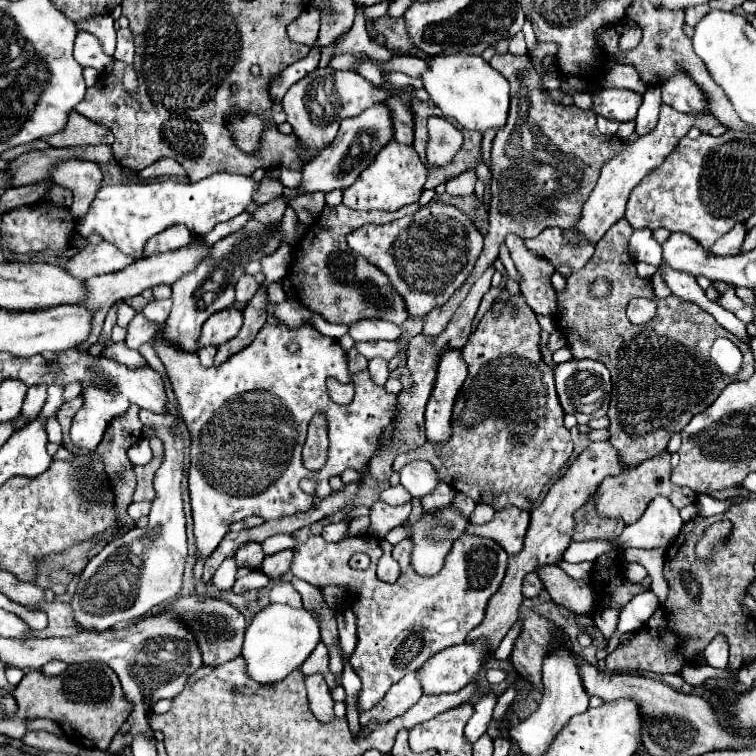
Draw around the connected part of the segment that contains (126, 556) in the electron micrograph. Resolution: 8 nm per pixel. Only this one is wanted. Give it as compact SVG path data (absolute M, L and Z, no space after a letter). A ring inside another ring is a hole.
M140 410L140 420L144 426L154 428L154 434L164 444L164 460L154 476L156 498L150 510L150 524L146 528L136 528L110 540L100 554L96 554L84 568L72 608L74 618L80 626L94 632L104 632L132 618L148 614L154 606L168 602L178 596L182 586L184 558L186 558L186 528L182 510L182 464L184 464L184 442L176 426L176 416L172 412L156 414L150 410Z

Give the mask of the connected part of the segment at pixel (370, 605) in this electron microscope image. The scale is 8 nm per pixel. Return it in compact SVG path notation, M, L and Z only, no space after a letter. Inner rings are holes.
M364 534L346 538L334 544L324 542L322 536L310 536L294 552L290 572L312 586L336 586L346 594L355 596L352 610L356 614L358 644L350 656L350 666L362 680L358 692L358 712L374 708L404 674L416 672L428 656L462 644L466 634L480 624L490 596L500 586L508 554L494 540L464 534L454 540L442 570L436 576L420 576L410 564L412 540L402 540L394 546L392 558L400 564L400 578L394 584L382 582L376 576L376 562L380 558L378 538ZM364 552L372 564L368 570L352 570L348 560L352 554Z

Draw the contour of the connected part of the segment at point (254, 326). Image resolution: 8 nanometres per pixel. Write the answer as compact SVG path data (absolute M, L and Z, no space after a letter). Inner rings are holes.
M258 292L258 294L248 302L248 306L244 308L244 324L242 324L238 336L232 338L232 340L228 340L226 344L222 344L222 346L218 348L216 358L214 358L214 366L220 366L220 364L226 362L232 354L240 352L242 348L246 348L246 346L254 340L254 336L258 334L258 330L260 330L260 328L264 326L264 322L266 322L266 316L268 316L268 314L266 314L266 306L268 306L268 302L266 302L266 292Z

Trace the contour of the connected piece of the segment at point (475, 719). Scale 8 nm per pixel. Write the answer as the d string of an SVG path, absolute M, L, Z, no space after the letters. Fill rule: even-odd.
M488 692L474 704L474 714L466 724L466 738L470 742L476 742L486 732L488 724L492 722L492 710L494 710L496 700L498 696L494 692Z

